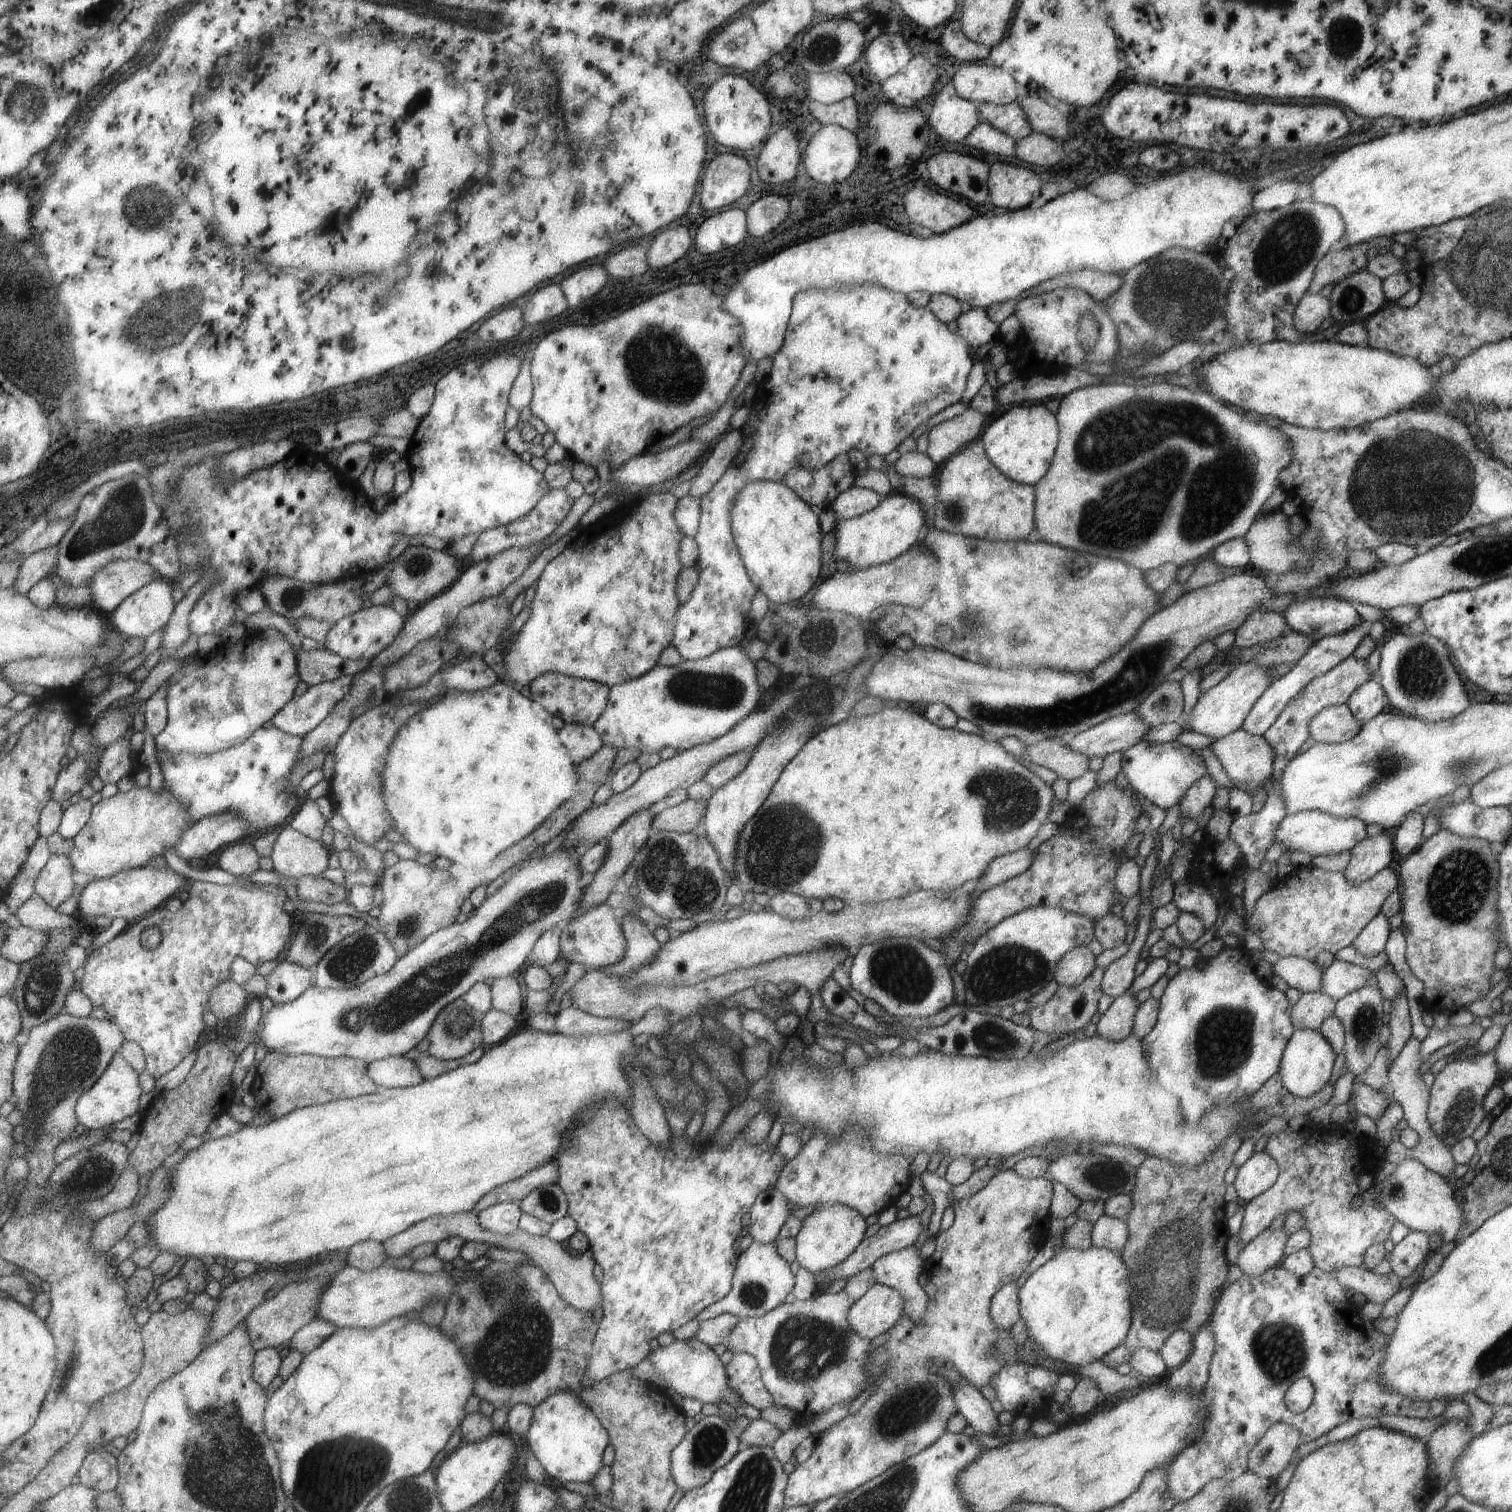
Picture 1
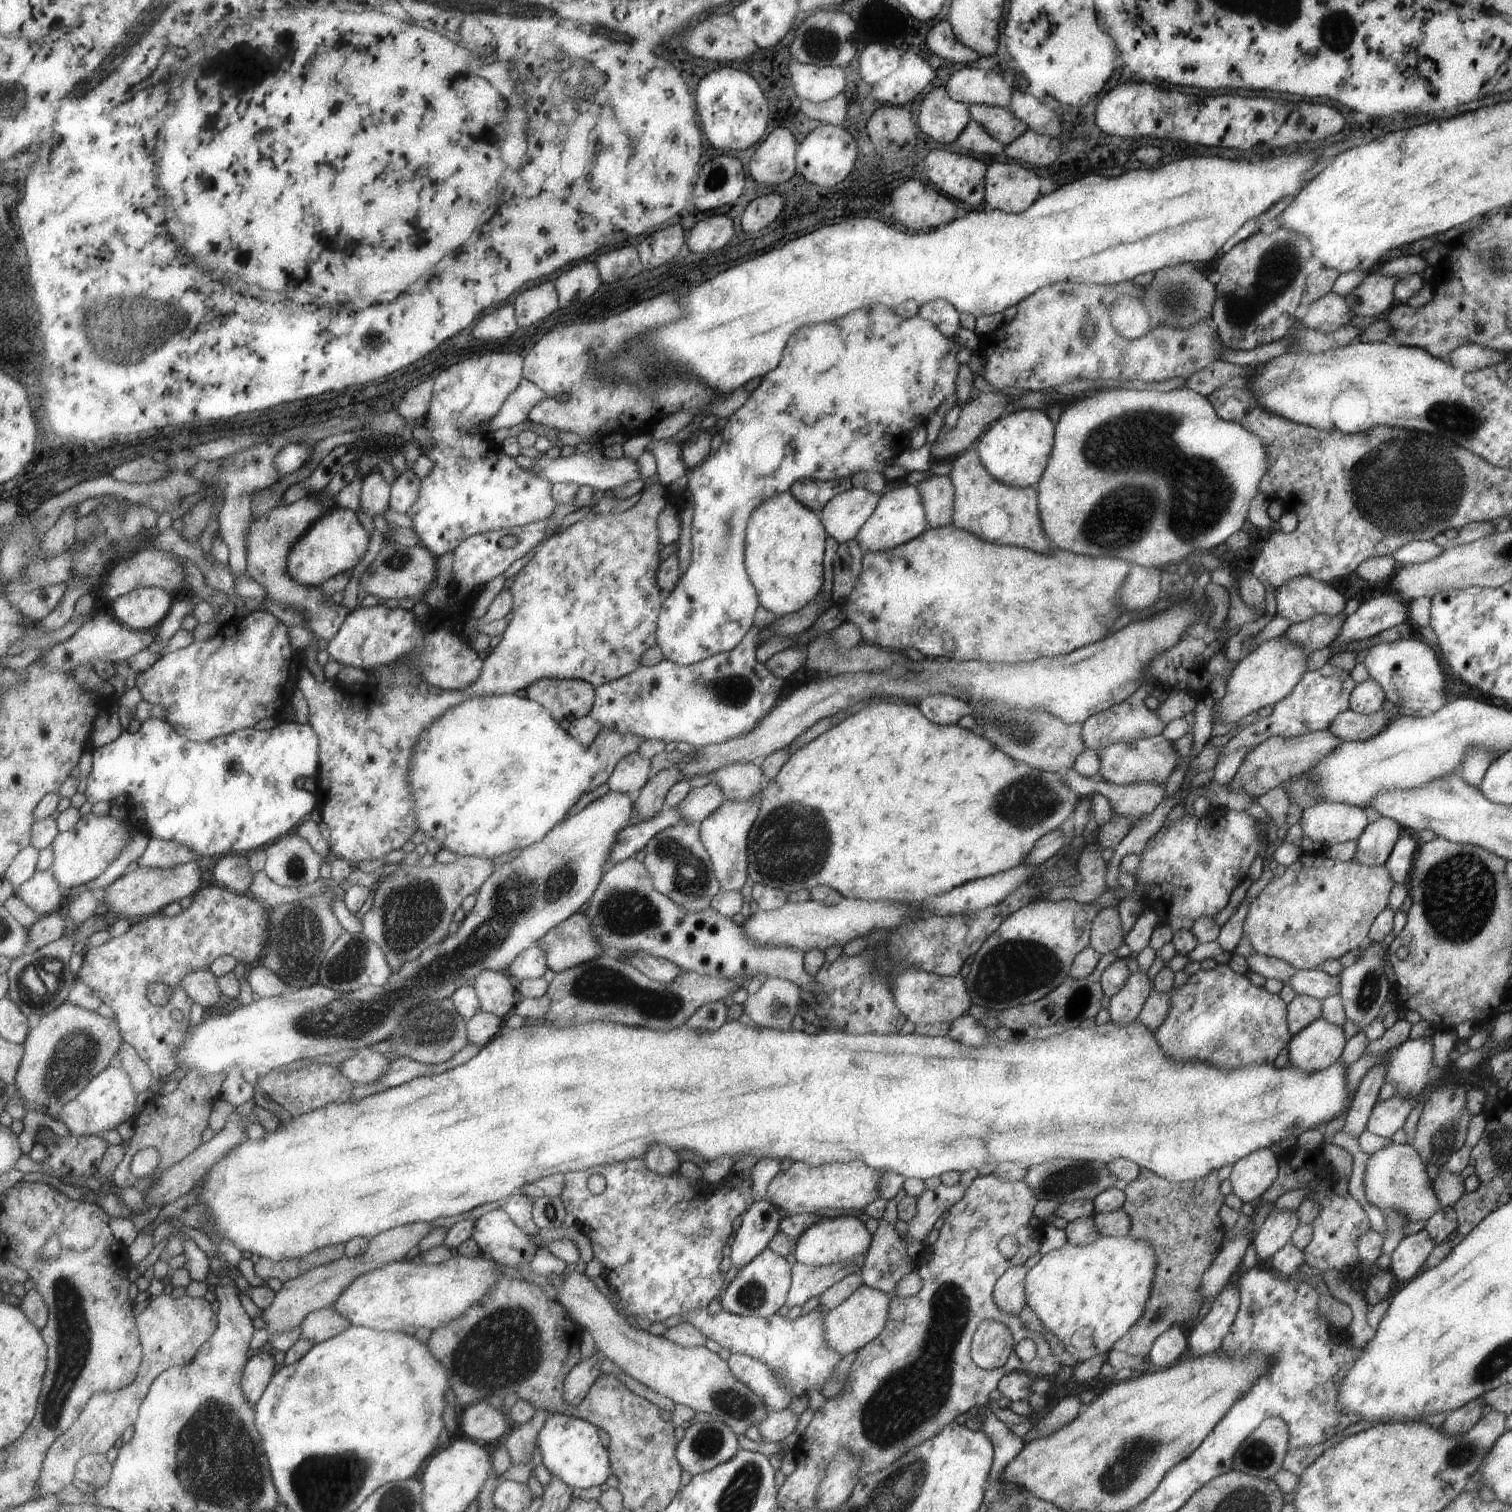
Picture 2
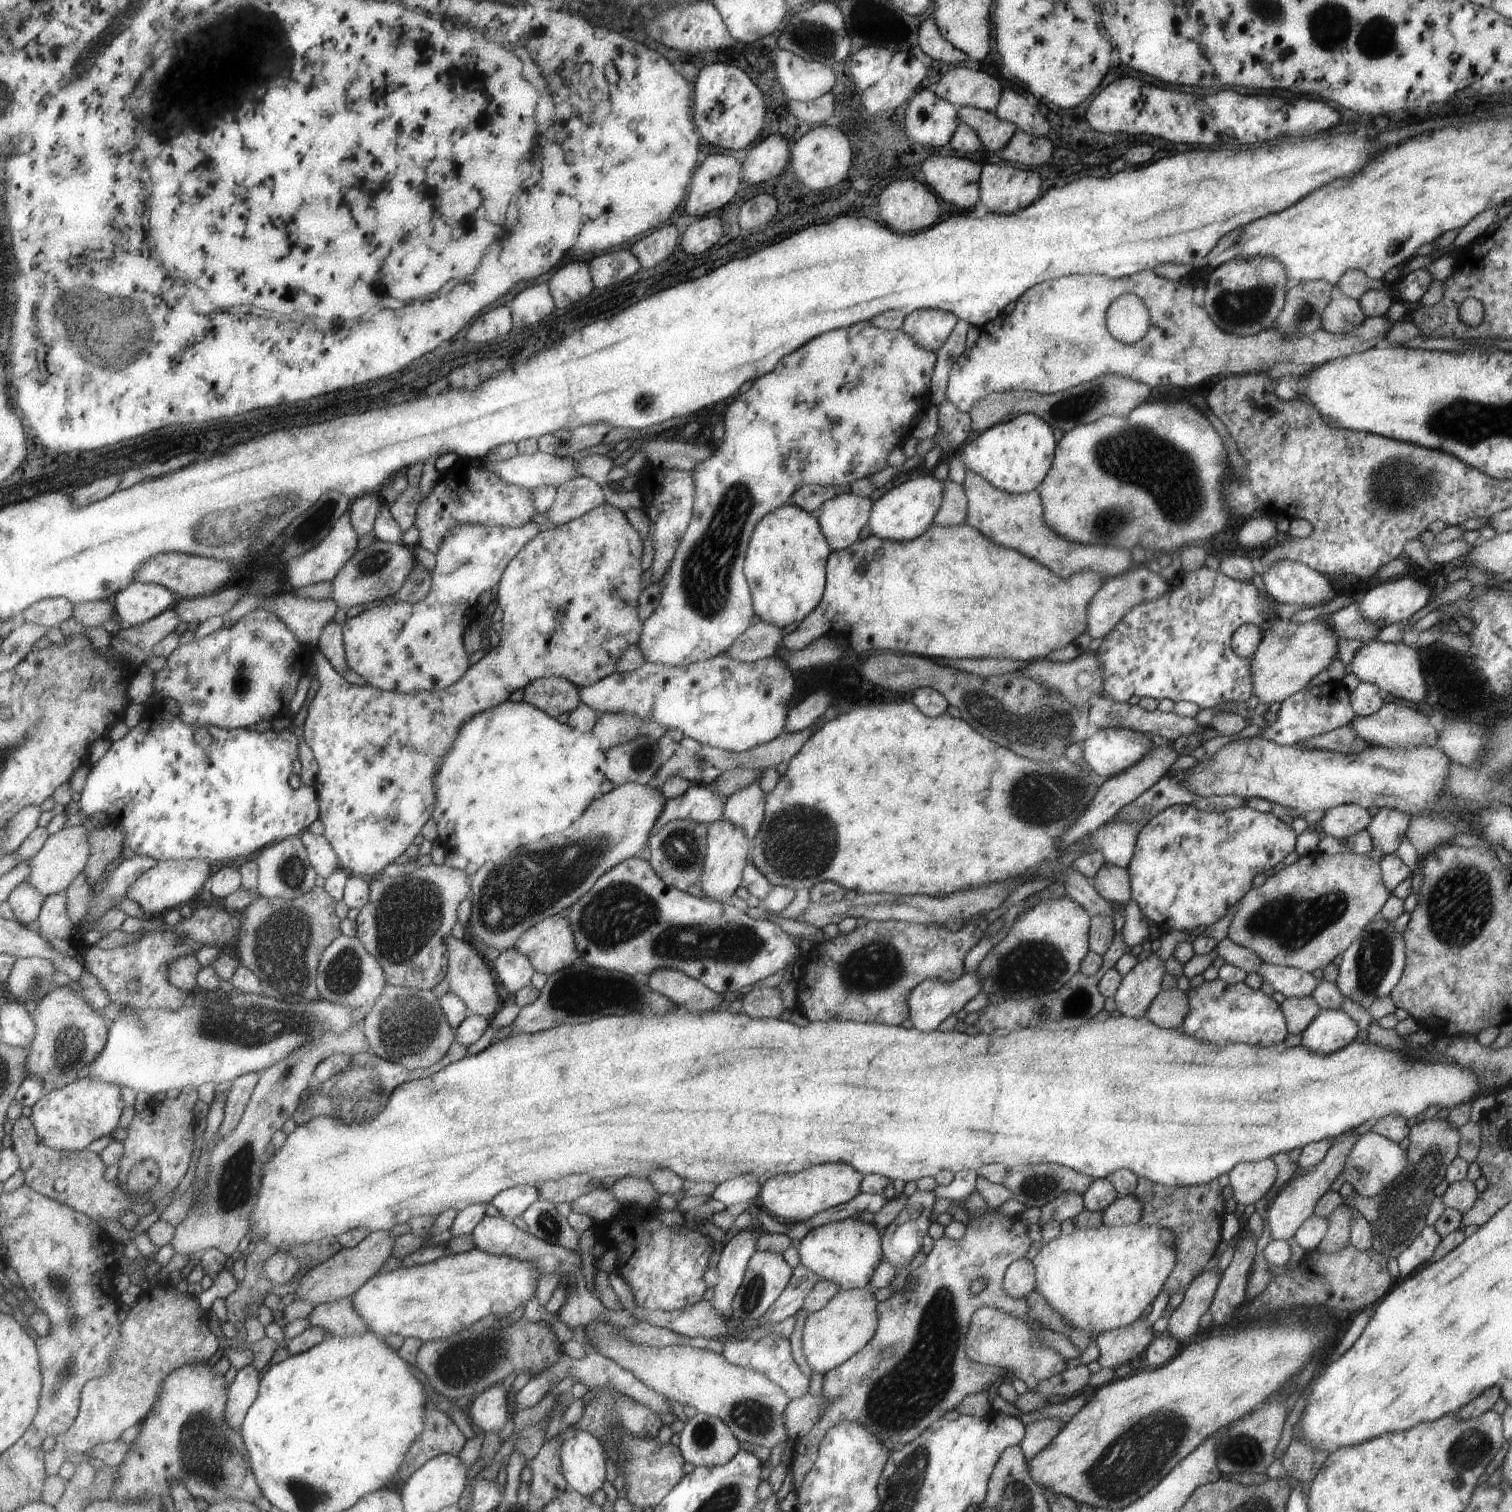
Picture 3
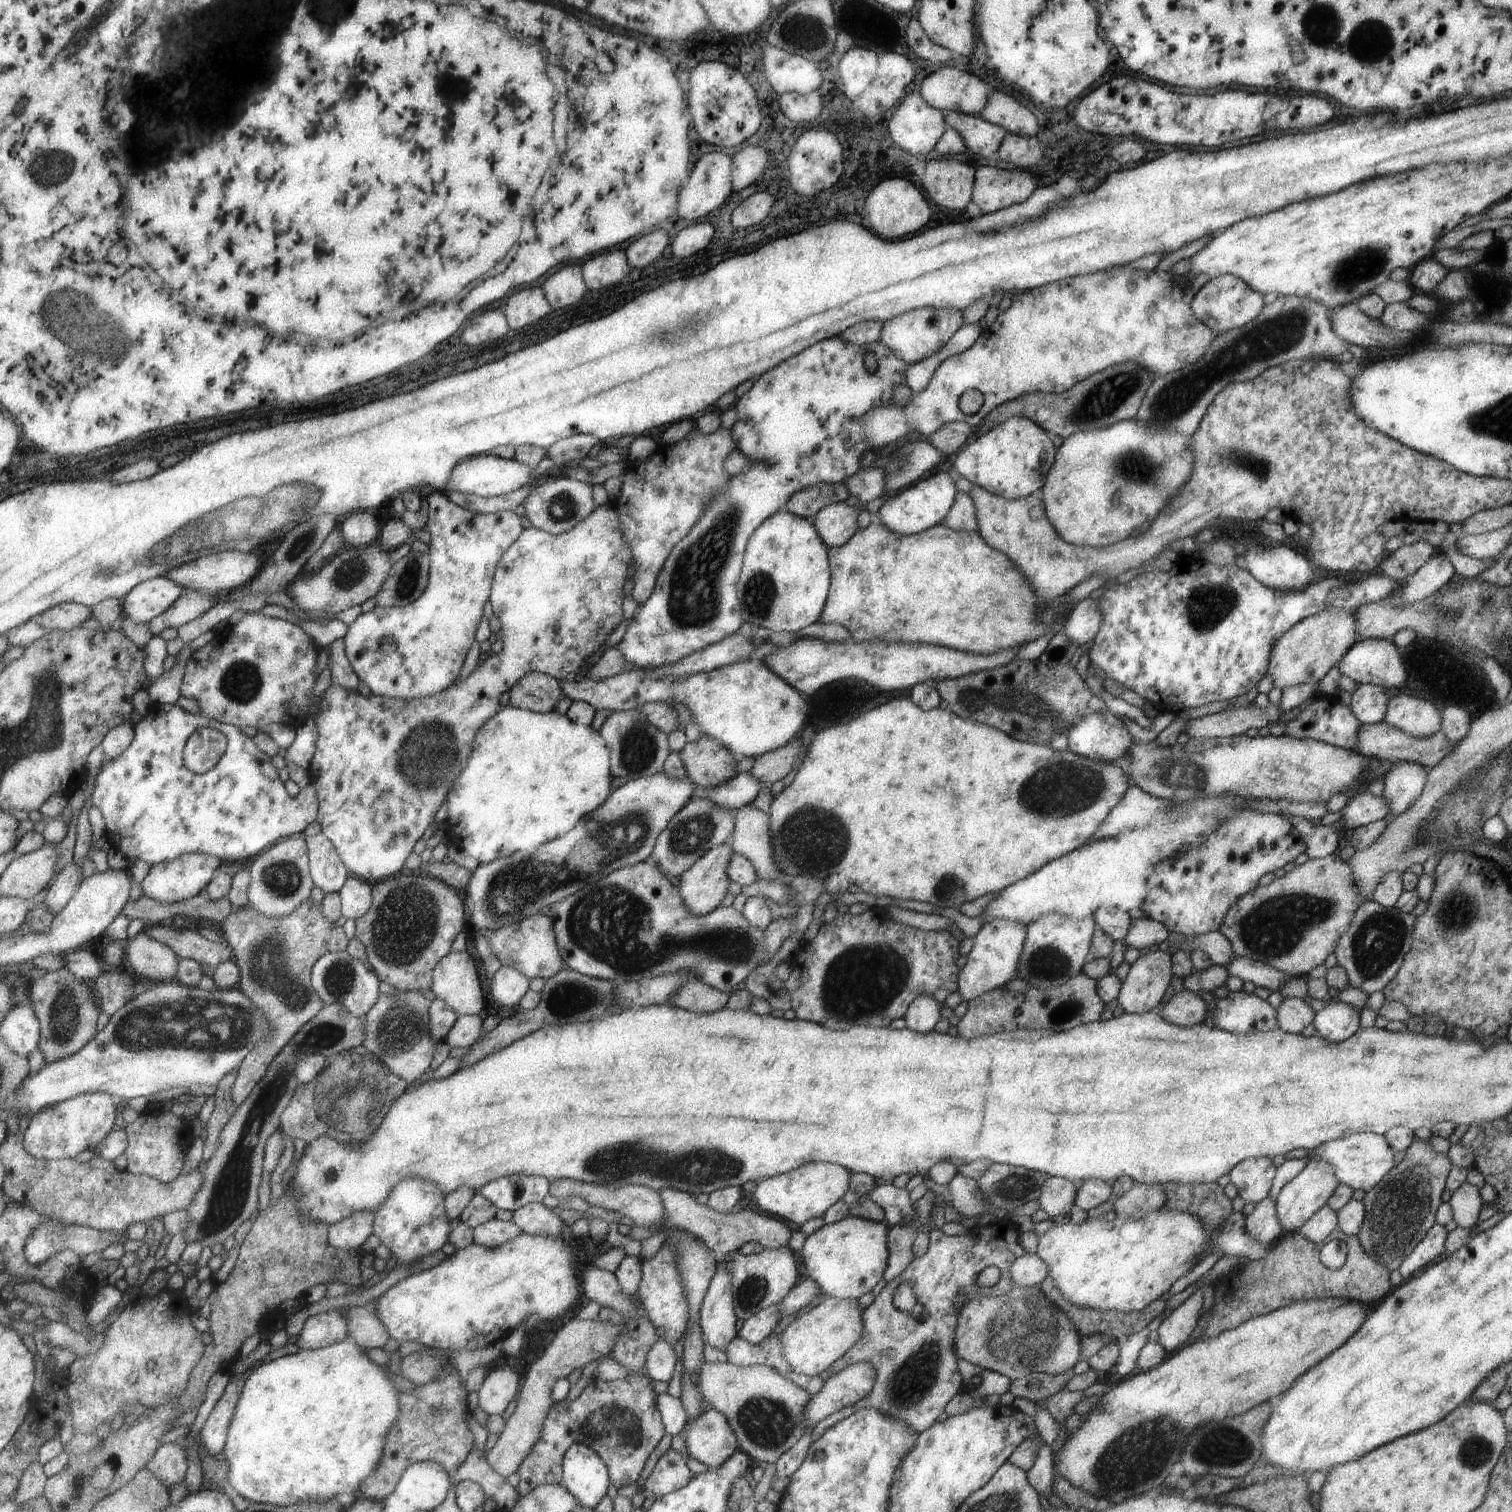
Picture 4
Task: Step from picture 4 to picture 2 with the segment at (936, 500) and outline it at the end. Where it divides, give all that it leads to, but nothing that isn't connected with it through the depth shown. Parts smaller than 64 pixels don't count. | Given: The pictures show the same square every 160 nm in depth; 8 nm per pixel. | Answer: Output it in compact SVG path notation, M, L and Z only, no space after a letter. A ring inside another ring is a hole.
M899 485L899 488L893 488L883 493L871 516L863 522L855 533L853 539L857 541L859 548L863 552L886 551L897 545L905 544L929 528L920 500L918 489L913 485Z

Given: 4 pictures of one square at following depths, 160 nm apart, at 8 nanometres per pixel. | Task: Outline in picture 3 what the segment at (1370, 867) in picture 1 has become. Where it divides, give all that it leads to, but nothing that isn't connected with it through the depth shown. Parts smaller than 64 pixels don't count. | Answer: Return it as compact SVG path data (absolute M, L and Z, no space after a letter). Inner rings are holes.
M1381 806L1367 826L1373 850L1381 855L1392 854L1397 850L1411 816L1393 808Z

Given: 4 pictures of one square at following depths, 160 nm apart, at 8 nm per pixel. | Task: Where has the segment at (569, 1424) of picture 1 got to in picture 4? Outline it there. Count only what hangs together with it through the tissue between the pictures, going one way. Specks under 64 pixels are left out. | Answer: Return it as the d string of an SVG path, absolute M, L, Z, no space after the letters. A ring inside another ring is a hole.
M573 1443L567 1447L562 1456L562 1479L559 1486L565 1488L573 1498L576 1498L576 1501L580 1502L580 1505L592 1510L607 1492L609 1483L606 1466L590 1446L583 1443Z

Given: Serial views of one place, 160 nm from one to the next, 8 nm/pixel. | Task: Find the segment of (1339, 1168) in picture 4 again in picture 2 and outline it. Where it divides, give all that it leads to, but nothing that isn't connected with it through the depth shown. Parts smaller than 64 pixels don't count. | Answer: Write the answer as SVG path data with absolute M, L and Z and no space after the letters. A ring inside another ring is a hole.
M1392 1142L1369 1155L1364 1174L1364 1196L1381 1211L1395 1211L1407 1221L1427 1220L1441 1207L1432 1182L1427 1180L1424 1162L1419 1153L1406 1143Z

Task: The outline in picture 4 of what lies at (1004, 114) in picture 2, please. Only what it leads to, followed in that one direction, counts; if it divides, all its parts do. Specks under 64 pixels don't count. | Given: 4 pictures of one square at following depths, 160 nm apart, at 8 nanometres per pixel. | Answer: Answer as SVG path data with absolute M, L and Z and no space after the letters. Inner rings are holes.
M955 111L944 113L947 127L954 128L965 141L965 146L983 158L997 151L1006 130L985 120L981 115L968 115Z

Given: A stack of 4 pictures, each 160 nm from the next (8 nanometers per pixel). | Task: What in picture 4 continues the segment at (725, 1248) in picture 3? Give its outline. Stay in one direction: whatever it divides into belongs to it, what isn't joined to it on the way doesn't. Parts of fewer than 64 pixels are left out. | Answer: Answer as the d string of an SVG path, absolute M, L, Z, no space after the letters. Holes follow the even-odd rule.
M726 1260L716 1262L714 1275L699 1307L699 1326L705 1344L724 1352L736 1335L737 1317L733 1308L732 1276L726 1269Z

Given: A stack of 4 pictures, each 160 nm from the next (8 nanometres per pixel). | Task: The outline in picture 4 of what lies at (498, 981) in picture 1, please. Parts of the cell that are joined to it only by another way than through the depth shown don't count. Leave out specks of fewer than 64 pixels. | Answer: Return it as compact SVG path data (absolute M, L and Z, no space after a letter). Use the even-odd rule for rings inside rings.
M451 951L434 972L432 991L461 1015L478 1015L487 1008L475 958L464 951Z

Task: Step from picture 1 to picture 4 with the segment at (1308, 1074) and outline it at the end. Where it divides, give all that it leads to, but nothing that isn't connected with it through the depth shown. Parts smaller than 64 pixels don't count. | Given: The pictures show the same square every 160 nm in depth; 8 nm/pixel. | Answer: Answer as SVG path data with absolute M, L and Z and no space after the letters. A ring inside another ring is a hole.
M1341 1002L1330 1003L1314 1013L1313 1028L1317 1035L1329 1042L1342 1042L1359 1027L1359 1009Z

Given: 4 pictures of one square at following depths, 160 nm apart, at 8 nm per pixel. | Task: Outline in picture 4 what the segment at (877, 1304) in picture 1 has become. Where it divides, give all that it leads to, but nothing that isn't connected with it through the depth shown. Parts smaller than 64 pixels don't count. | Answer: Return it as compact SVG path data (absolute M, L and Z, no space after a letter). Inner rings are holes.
M826 1295L824 1300L803 1314L800 1318L795 1317L793 1321L780 1334L782 1344L782 1355L796 1373L805 1376L818 1375L828 1366L841 1358L858 1341L863 1332L862 1309L857 1305L857 1299L837 1299Z

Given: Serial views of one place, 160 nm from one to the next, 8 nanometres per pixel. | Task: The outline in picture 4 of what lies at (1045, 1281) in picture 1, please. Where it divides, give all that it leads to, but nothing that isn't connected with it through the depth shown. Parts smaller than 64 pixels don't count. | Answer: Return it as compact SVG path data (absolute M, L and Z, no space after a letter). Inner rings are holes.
M1173 1209L1151 1211L1140 1218L1139 1222L1122 1221L1117 1216L1111 1222L1087 1218L1076 1225L1068 1221L1066 1224L1055 1224L1038 1236L1035 1254L1047 1265L1047 1277L1051 1278L1055 1288L1060 1290L1063 1298L1073 1306L1096 1311L1130 1313L1141 1310L1155 1299L1159 1299L1163 1292L1168 1291L1172 1282L1183 1273L1189 1272L1212 1250L1219 1248L1221 1256L1237 1256L1241 1262L1258 1261L1267 1256L1270 1251L1269 1244L1262 1244L1248 1237L1244 1229L1244 1218L1241 1212L1229 1214L1222 1230L1214 1239L1206 1235L1202 1224L1194 1216Z

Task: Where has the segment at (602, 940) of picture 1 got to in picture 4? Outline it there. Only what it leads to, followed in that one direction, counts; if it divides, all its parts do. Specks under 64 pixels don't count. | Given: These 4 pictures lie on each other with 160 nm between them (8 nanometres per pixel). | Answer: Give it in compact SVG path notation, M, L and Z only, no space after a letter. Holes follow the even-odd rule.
M539 914L504 926L502 929L484 931L490 940L489 944L484 946L485 950L495 953L501 965L515 967L528 979L533 977L549 978L565 966L559 954L553 924L554 920L551 917Z

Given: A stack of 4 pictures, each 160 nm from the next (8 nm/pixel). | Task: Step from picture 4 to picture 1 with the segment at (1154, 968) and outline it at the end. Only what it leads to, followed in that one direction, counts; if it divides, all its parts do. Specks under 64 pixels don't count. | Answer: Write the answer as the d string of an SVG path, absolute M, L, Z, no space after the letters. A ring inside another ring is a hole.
M1125 992L1115 997L1110 1006L1099 1017L1095 1035L1117 1042L1132 1034L1132 1020L1138 1007L1135 995Z

